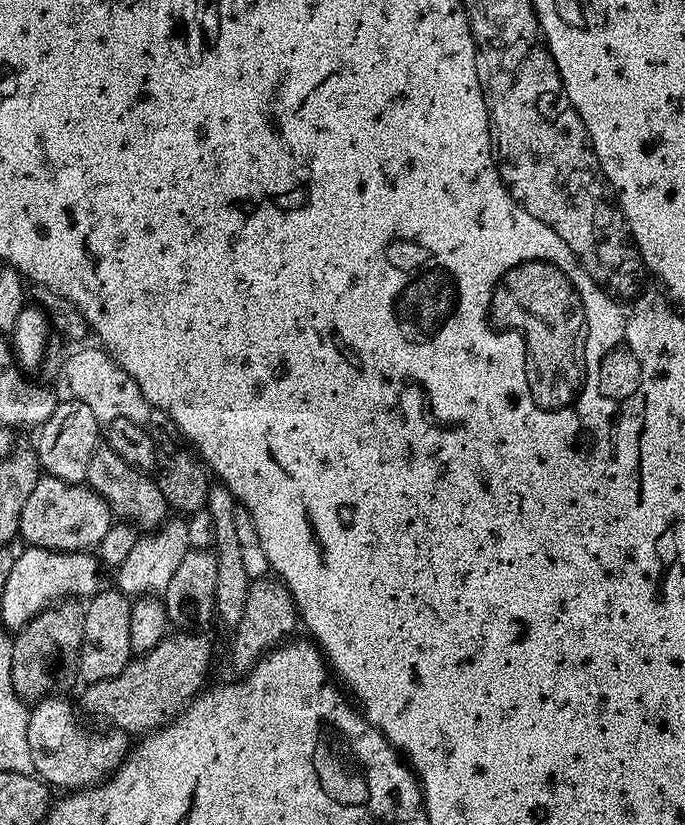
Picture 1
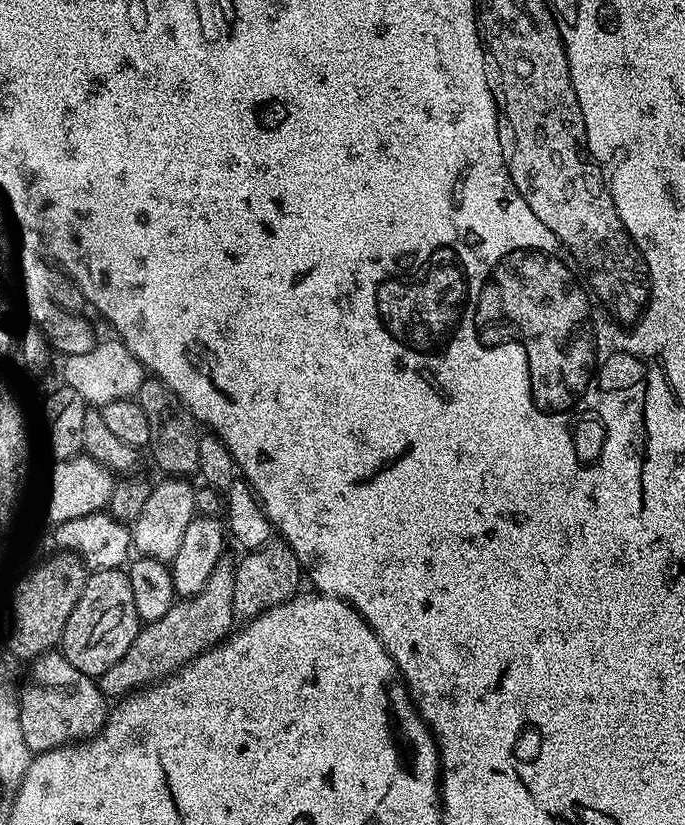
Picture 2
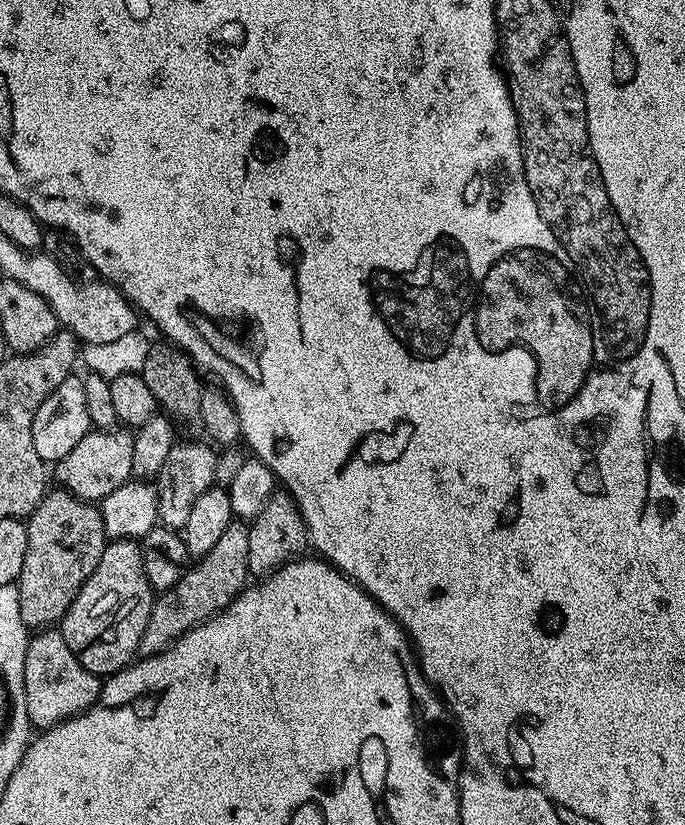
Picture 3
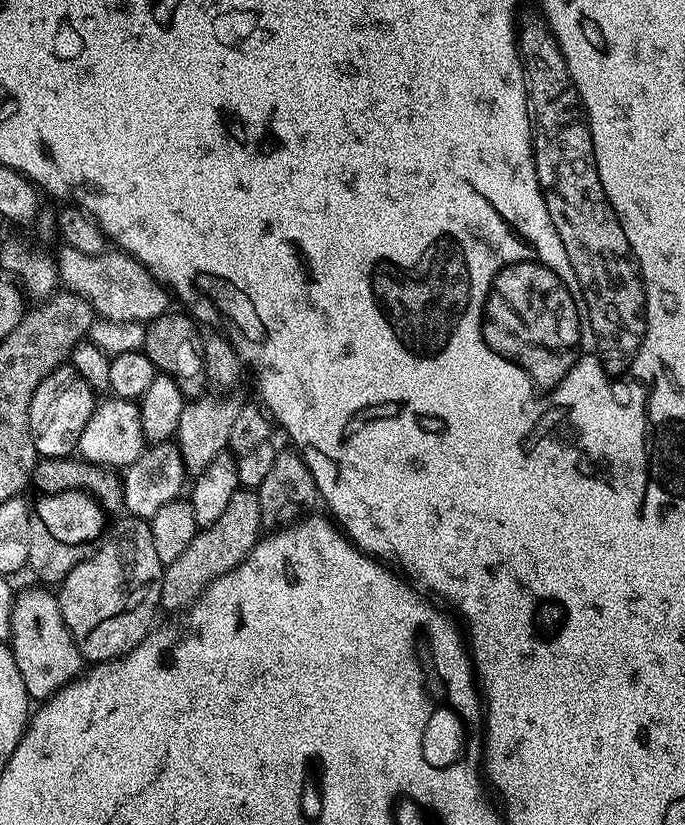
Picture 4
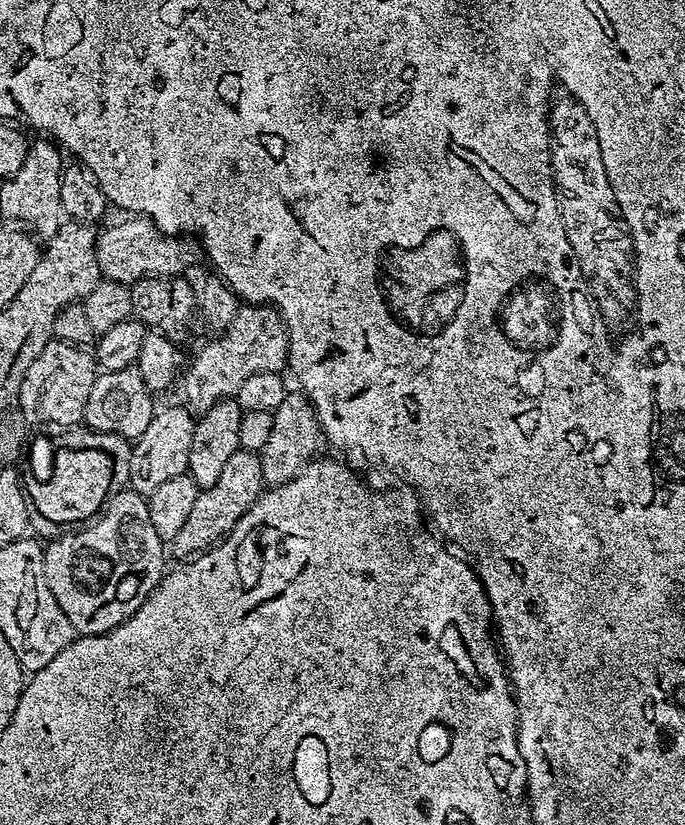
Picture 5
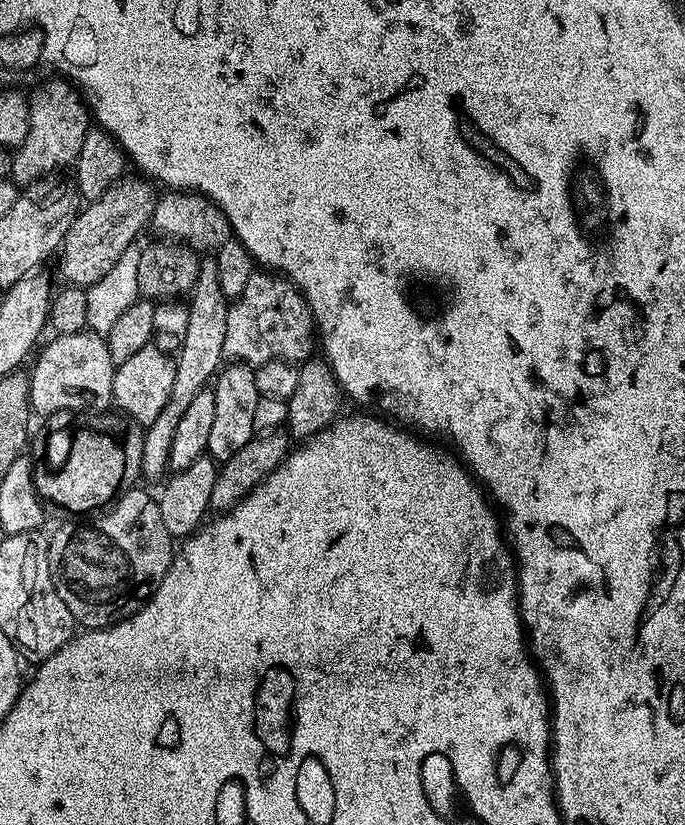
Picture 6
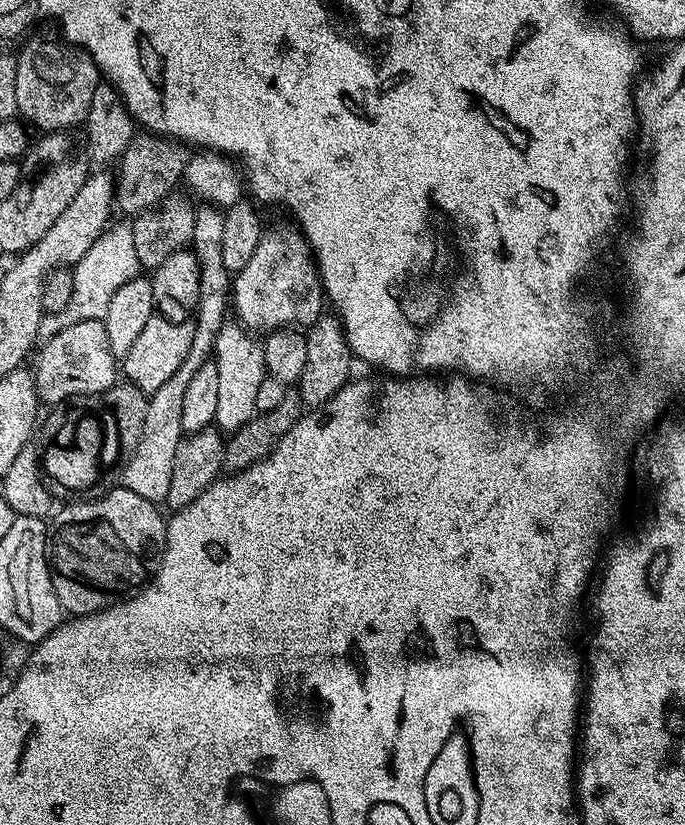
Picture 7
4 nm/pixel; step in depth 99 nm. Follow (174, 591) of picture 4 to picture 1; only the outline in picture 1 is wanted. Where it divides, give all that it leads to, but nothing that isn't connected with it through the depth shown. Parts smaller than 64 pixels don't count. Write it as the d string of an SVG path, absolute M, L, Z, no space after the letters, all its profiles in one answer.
M177 631L168 635L165 640L158 642L154 650L147 654L137 655L129 660L126 670L122 674L114 674L114 678L99 680L88 684L84 692L84 704L92 712L100 716L112 716L117 729L125 734L147 734L154 728L163 728L171 724L184 710L185 703L197 695L205 687L204 679L212 668L212 640L203 631Z

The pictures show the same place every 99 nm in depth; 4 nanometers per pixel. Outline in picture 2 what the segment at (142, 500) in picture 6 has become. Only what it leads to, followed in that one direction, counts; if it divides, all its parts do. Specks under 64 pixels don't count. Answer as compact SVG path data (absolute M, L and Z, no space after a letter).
M97 571L89 579L86 590L66 624L62 651L82 674L99 678L110 670L134 646L134 638L140 633L142 621L134 604L134 590L123 571Z

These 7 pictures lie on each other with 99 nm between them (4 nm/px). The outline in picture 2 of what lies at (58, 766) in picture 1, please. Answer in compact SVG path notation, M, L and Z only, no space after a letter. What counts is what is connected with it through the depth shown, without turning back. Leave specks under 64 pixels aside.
M60 650L45 653L31 668L32 685L29 688L27 685L20 698L20 721L22 738L26 738L26 746L33 754L87 742L103 733L110 704L93 677L82 674L82 670L75 668Z

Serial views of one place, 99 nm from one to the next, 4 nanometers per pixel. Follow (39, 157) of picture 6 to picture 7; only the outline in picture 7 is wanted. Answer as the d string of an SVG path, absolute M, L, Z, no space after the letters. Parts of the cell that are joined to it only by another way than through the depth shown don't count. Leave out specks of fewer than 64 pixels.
M63 39L23 41L24 49L18 52L17 59L17 106L19 115L33 129L41 128L41 133L66 132L76 130L88 119L90 102L94 99L94 90L102 82L102 73L92 60L90 53L77 48Z

